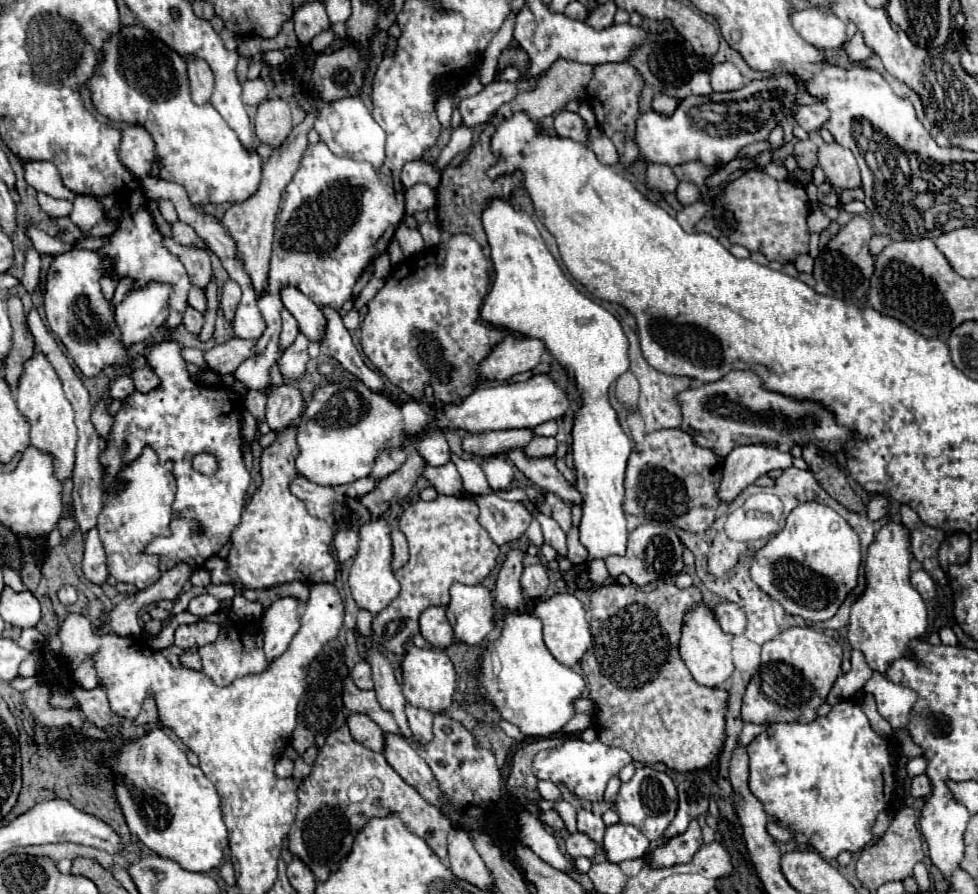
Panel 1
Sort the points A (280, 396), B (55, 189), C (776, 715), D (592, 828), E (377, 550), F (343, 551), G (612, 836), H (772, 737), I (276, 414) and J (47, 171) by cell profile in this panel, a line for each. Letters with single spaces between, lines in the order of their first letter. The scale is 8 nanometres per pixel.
A I
B J
C
D
E
F
G
H

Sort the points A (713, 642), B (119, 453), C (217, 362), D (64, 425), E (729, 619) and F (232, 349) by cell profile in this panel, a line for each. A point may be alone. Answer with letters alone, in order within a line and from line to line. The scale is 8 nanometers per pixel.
A
B
C F
D
E

